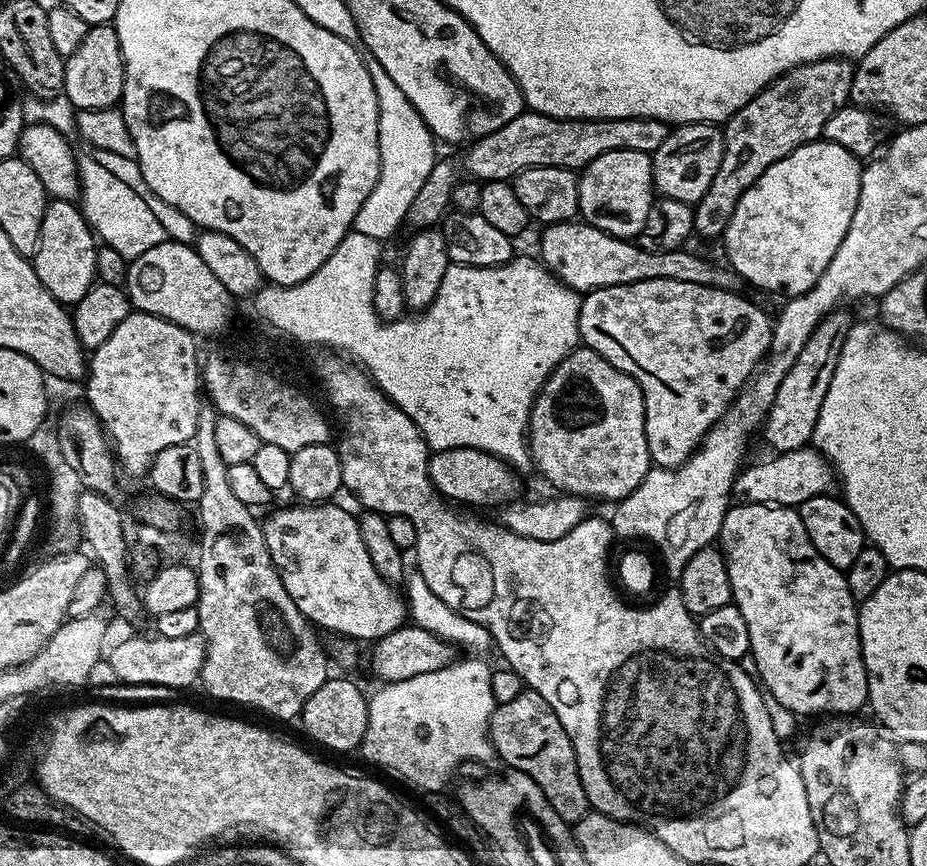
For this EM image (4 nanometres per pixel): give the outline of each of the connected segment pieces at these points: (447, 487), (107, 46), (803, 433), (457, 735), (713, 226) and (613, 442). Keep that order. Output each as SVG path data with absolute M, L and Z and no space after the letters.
M441 448L433 451L428 458L428 477L432 480L437 492L445 501L464 504L496 504L503 506L517 499L516 491L520 484L516 481L517 473L505 460L500 460L490 452L480 452L477 448Z
M93 24L74 54L64 62L64 91L72 107L115 108L124 99L124 50L112 24Z
M848 310L830 312L822 318L822 322L818 322L810 338L806 338L802 354L798 354L794 366L786 370L786 378L782 378L778 394L774 394L774 402L762 420L764 440L773 448L773 453L807 448L812 444L814 426L818 422L822 402L826 398L826 390L830 390L834 366L838 366L838 358L842 354L842 342L846 342L846 334L854 323L854 317L844 311Z
M453 659L447 668L442 670L434 670L430 674L418 674L418 678L406 678L406 682L394 682L393 684L384 684L376 693L371 693L368 702L368 725L366 726L366 734L362 745L362 753L372 764L377 764L380 768L385 768L388 772L393 772L396 776L401 776L404 780L409 780L416 788L424 788L425 793L439 792L447 789L448 779L456 772L459 764L464 764L467 760L488 760L493 759L492 740L488 736L488 727L492 721L492 712L496 709L496 699L494 692L490 690L490 682L492 681L493 669L488 668L488 664L484 660L460 660Z
M839 56L798 64L783 76L777 76L773 84L763 88L727 120L722 128L722 166L718 166L718 174L714 174L714 182L710 182L706 194L694 205L692 227L697 237L723 237L734 206L738 206L738 198L742 198L746 189L754 186L774 162L786 158L798 146L823 137L830 114L849 103L853 71L853 61Z
M587 346L576 347L548 375L532 404L528 419L528 451L532 454L534 468L556 487L553 489L589 501L625 500L640 485L642 478L646 478L650 467L644 425L644 391L633 376L606 362L602 354Z

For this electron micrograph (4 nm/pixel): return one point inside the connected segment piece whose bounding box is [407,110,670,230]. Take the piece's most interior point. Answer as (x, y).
(533, 139)

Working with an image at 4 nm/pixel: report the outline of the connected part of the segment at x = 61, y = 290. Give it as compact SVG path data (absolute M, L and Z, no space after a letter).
M49 199L44 206L42 230L34 267L42 286L65 306L74 306L90 290L96 280L97 237L84 213L70 200Z

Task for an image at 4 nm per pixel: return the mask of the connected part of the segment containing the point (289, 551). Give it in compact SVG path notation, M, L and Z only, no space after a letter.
M314 502L300 507L304 508L278 509L268 521L263 521L262 527L266 550L270 550L270 558L282 578L282 586L286 586L286 594L290 594L308 623L317 629L336 632L332 634L337 637L357 642L375 642L404 627L409 619L405 597L401 593L399 596L396 593L399 591L387 584L378 570L374 570L370 554L366 554L366 546L362 546L359 519L355 515L351 516L346 509L339 508L336 502Z

